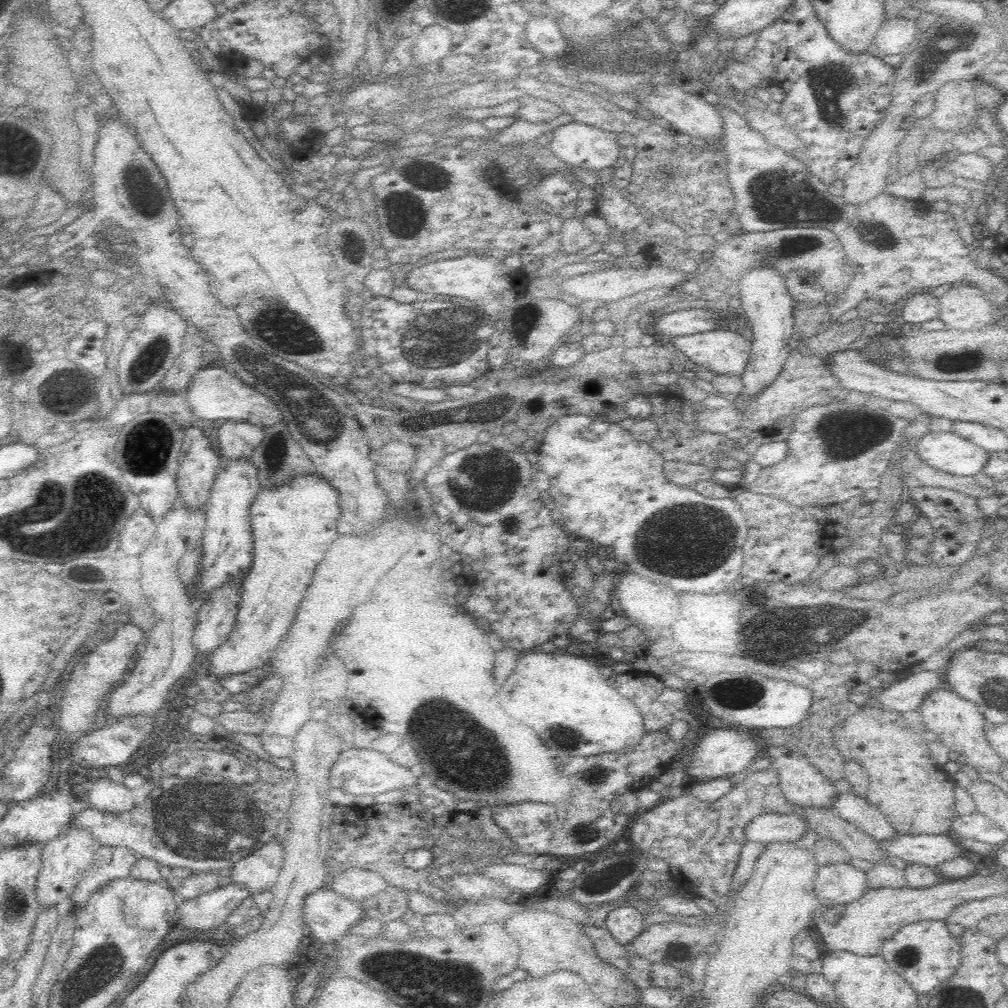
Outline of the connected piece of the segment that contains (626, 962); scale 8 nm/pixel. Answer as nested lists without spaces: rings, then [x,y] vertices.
[[[592,924],[583,925],[592,941],[597,955],[622,973],[629,975],[630,959],[625,947],[618,944],[606,927],[596,927]]]

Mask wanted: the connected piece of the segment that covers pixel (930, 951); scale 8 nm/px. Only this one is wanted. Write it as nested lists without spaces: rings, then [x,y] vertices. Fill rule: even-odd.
[[[923,920],[903,926],[892,938],[882,944],[881,957],[887,965],[903,977],[919,996],[949,980],[960,964],[960,944],[951,923],[941,920]]]

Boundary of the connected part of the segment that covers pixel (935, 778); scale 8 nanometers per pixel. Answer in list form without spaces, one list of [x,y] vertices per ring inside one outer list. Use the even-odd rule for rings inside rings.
[[[877,707],[872,711],[861,708],[841,725],[835,726],[833,742],[845,760],[857,758],[862,763],[869,774],[865,797],[890,821],[896,832],[908,836],[950,832],[957,815],[953,790],[963,776],[939,755],[933,738],[924,730],[918,712],[913,715],[886,715]],[[900,742],[908,748],[902,750],[906,754],[896,756],[888,750],[888,746]]]

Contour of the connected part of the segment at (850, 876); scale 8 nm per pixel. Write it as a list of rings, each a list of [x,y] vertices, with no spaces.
[[[853,861],[819,868],[813,887],[819,905],[829,907],[852,904],[869,889],[865,867]]]

